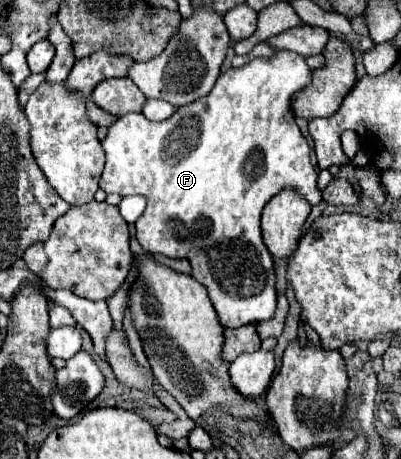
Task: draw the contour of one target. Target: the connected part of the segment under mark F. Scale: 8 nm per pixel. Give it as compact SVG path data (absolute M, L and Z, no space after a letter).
M274 49L272 57L254 57L242 67L230 67L228 71L224 71L216 79L216 85L212 87L212 91L206 97L200 97L198 101L194 101L190 105L178 107L174 111L174 115L168 117L166 121L147 121L141 113L122 115L116 123L112 123L108 127L108 135L102 141L102 147L106 151L106 167L104 167L104 173L100 177L100 189L104 189L106 193L118 193L118 195L140 193L148 199L146 211L136 221L136 237L138 237L142 249L148 251L148 253L162 253L162 255L172 257L172 259L188 259L192 263L194 279L198 279L208 289L208 297L210 297L210 301L212 301L212 305L218 313L218 319L220 319L222 327L242 327L242 325L248 325L248 323L258 323L258 321L270 319L274 315L274 309L276 309L274 259L272 259L272 255L270 255L270 251L268 251L268 247L262 239L262 231L260 231L260 213L262 213L264 205L276 193L280 193L280 189L286 189L286 187L300 189L300 193L312 205L316 205L322 199L322 191L318 189L318 173L314 171L314 167L310 163L310 147L308 147L306 139L302 137L302 133L296 125L294 113L292 113L294 93L302 91L306 85L310 85L310 81L312 81L312 69L306 65L306 61L300 53L286 51L286 49Z

